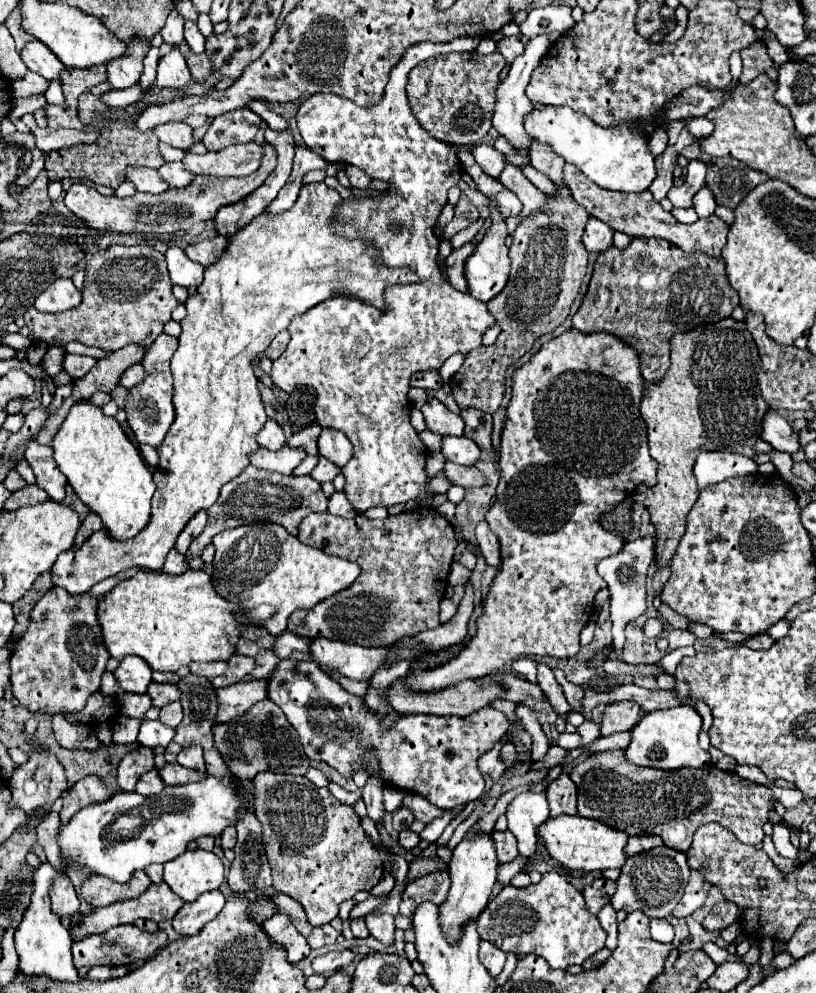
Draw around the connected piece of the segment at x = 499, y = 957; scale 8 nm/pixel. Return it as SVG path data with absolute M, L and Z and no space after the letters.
M481 941L479 959L481 959L481 963L487 967L487 971L489 971L493 977L497 977L497 975L503 971L503 965L505 965L507 955L505 955L497 945L491 945L489 941Z

